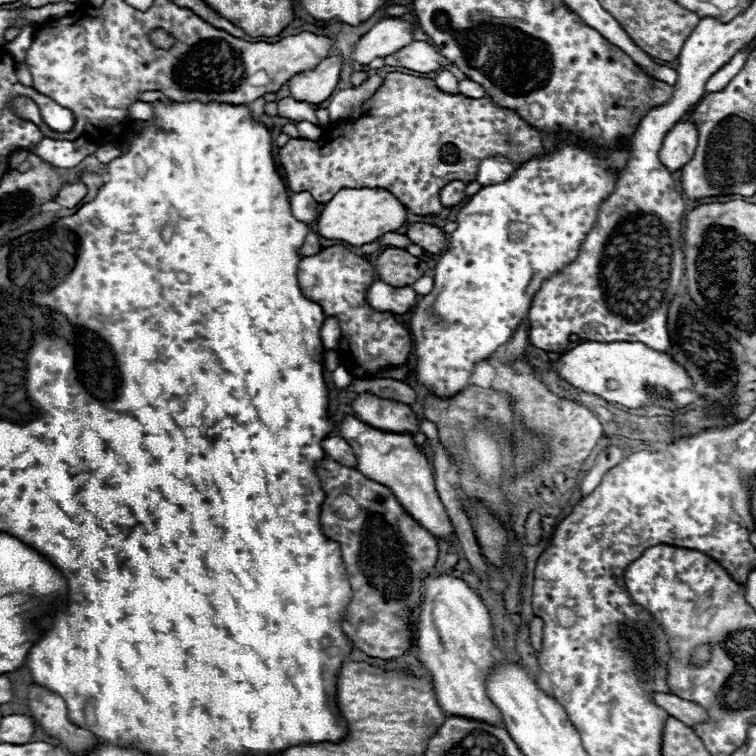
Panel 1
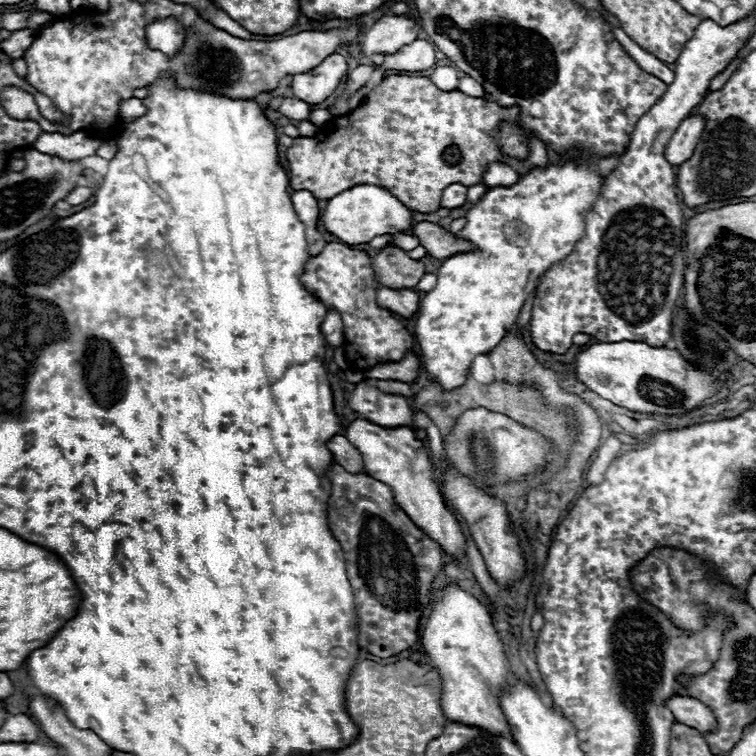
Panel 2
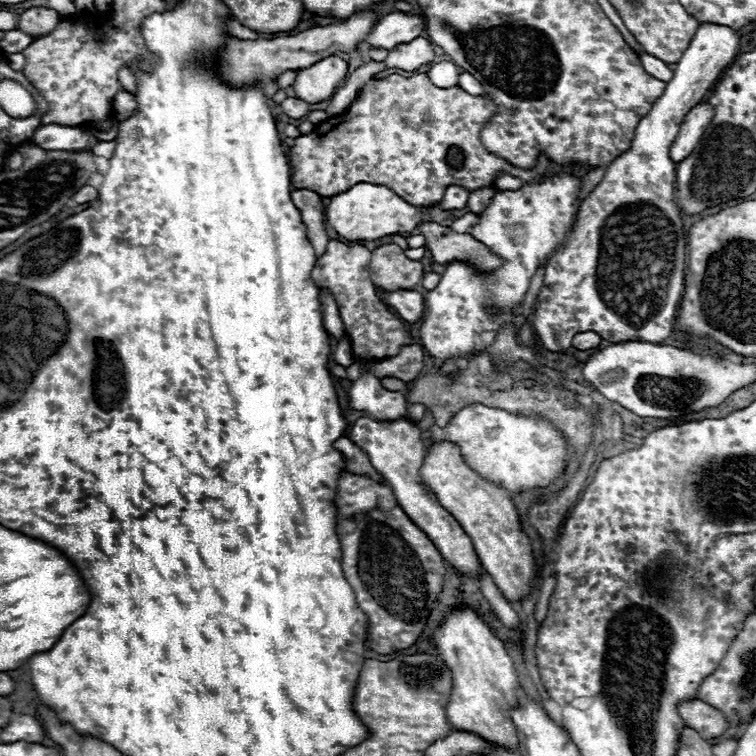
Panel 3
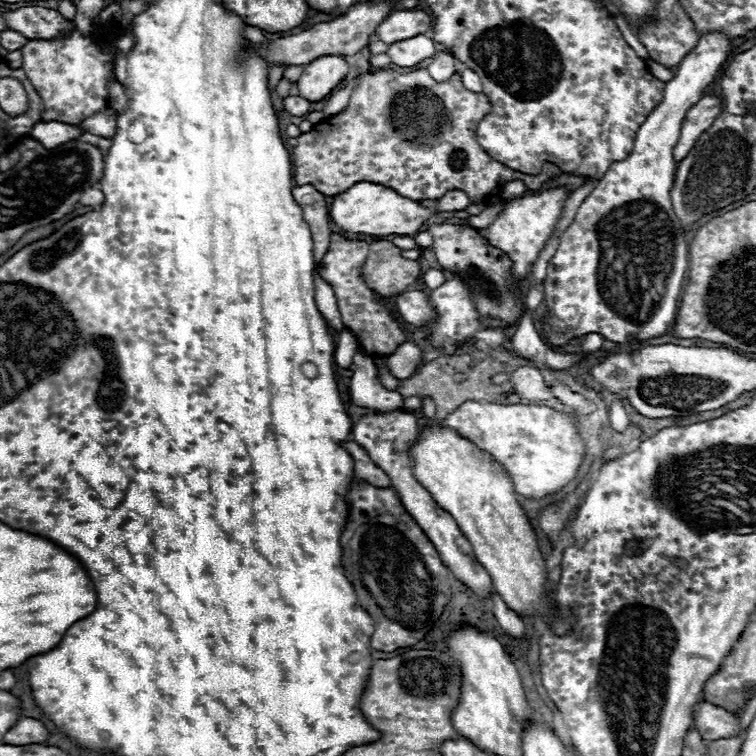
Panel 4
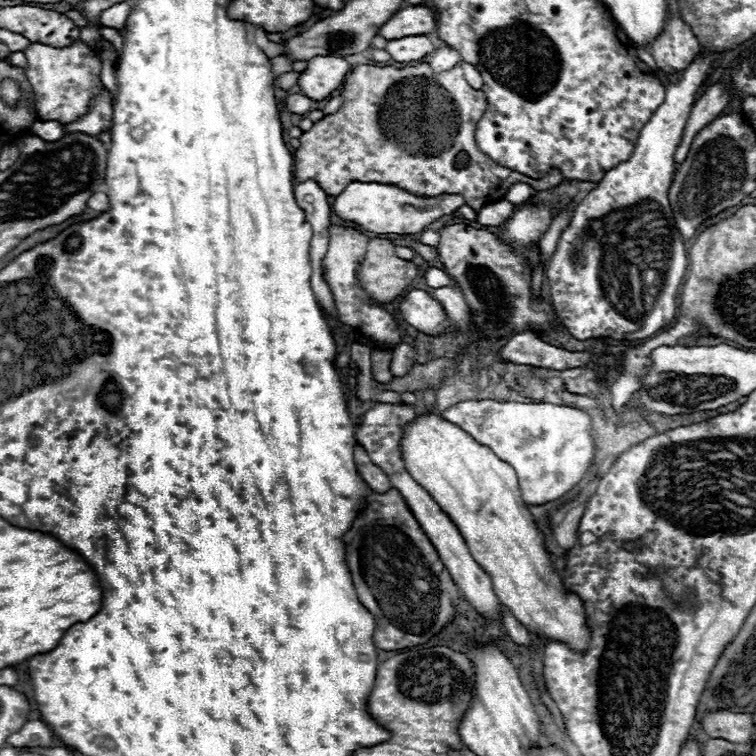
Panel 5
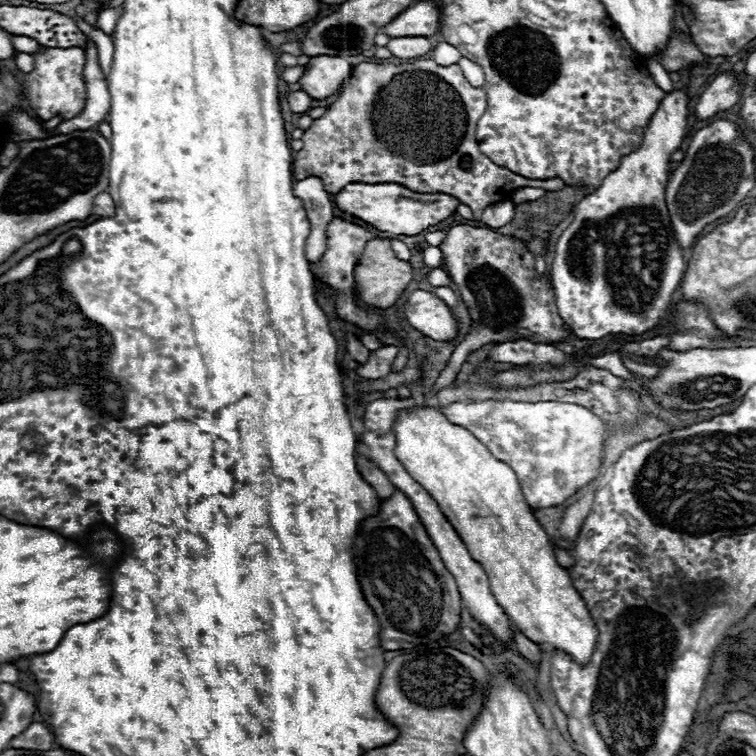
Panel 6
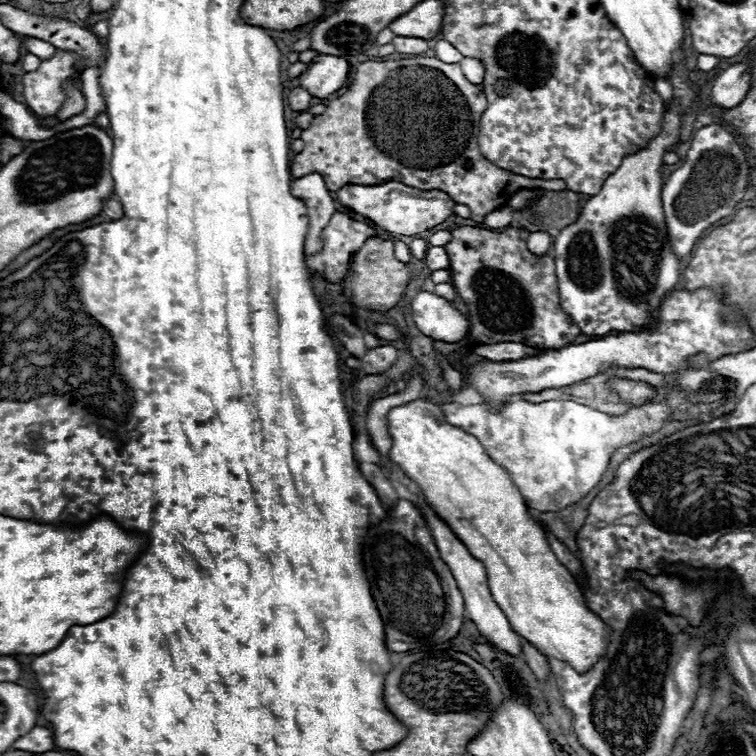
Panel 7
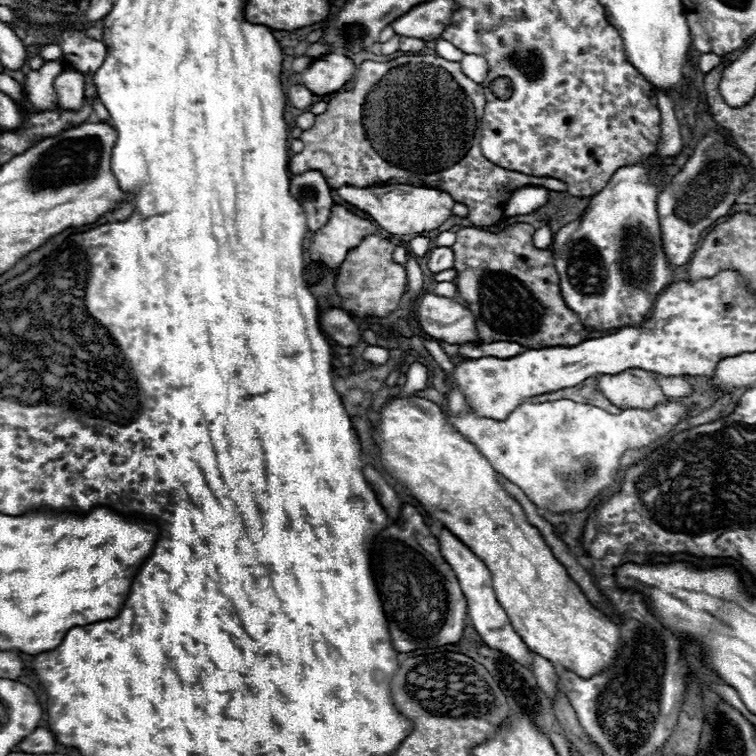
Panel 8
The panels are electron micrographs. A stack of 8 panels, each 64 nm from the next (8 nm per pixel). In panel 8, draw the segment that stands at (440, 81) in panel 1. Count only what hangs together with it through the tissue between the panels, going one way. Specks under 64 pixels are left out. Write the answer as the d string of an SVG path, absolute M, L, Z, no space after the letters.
M442 38L436 40L436 54L446 60L452 60L452 62L460 62L464 56L464 52L460 52L454 44L450 44L448 40L442 40Z

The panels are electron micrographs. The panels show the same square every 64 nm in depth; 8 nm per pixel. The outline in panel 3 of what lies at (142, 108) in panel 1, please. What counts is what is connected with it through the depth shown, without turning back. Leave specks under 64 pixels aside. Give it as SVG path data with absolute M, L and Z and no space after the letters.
M120 90L114 96L114 116L116 118L128 118L128 116L132 116L134 110L136 110L134 96L130 92L126 92L126 90Z

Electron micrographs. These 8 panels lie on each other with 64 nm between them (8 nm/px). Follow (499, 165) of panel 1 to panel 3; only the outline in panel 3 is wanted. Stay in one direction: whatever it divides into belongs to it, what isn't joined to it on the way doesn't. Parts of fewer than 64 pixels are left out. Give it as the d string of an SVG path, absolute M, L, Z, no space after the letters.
M500 174L494 182L496 190L518 190L524 182L520 178L514 178L514 176L508 176L508 174Z

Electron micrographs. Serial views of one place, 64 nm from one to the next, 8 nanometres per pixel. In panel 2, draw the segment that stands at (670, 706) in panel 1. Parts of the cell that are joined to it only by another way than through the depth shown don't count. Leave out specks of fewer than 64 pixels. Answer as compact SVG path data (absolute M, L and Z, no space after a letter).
M676 696L676 698L668 700L666 706L672 710L672 714L676 716L678 722L698 730L700 734L708 734L718 728L718 720L716 720L714 712L696 698Z

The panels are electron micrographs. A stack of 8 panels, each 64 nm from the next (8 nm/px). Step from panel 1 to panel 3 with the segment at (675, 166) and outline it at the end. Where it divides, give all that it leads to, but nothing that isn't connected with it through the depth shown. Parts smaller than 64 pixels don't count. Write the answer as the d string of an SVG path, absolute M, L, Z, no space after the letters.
M702 100L700 104L696 104L682 120L680 124L680 132L670 148L670 158L674 162L684 160L684 156L688 156L692 152L692 148L696 148L700 136L704 134L704 128L708 128L708 124L712 122L714 116L714 108Z

